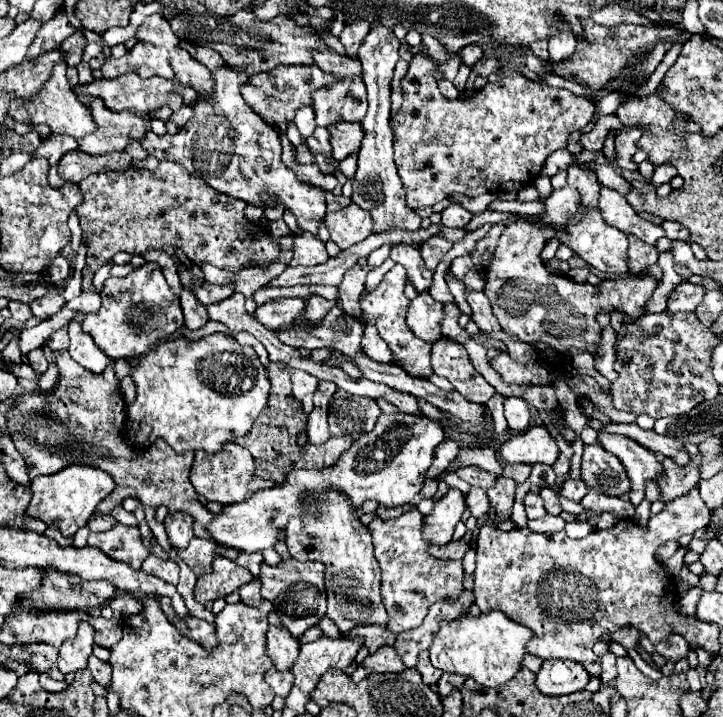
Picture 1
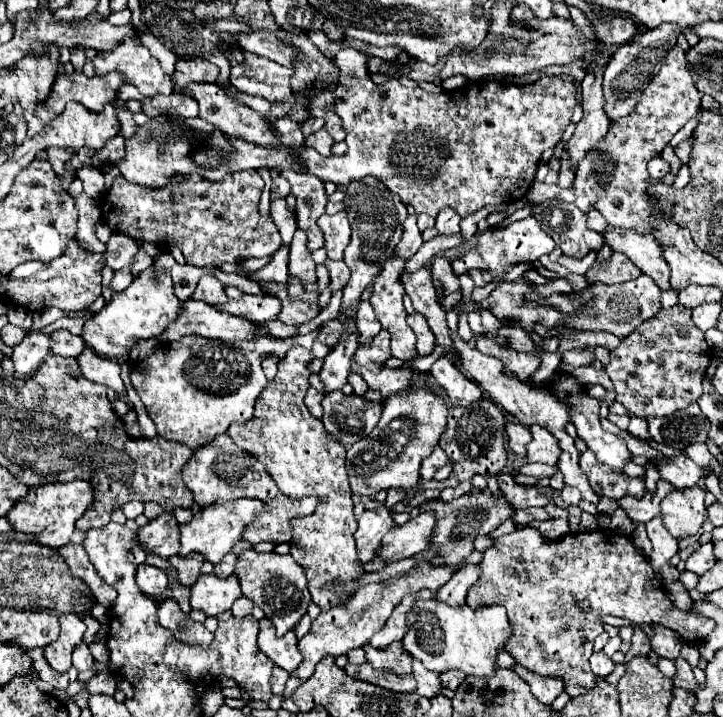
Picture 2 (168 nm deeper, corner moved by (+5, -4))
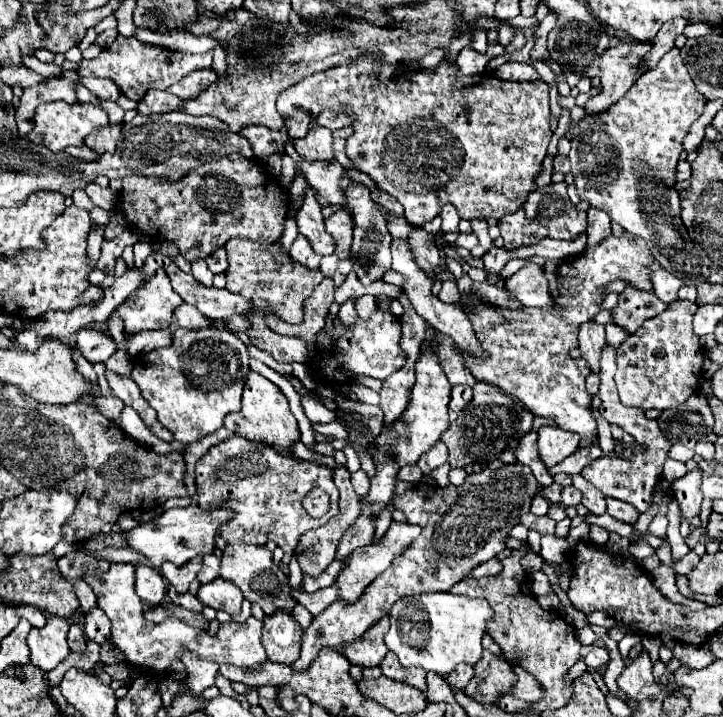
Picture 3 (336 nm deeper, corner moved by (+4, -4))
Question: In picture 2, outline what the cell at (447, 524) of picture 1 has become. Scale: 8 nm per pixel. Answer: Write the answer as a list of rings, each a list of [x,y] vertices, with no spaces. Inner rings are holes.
[[[423,512],[417,518],[409,520],[407,524],[391,528],[383,536],[383,544],[379,546],[375,560],[397,562],[423,552],[429,546],[433,526],[435,526],[435,516],[431,516],[431,512]]]

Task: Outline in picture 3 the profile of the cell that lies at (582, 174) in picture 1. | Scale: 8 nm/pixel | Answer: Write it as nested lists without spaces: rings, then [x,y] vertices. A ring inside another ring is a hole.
[[[622,42],[614,48],[608,48],[600,56],[600,92],[592,96],[584,106],[584,116],[596,116],[614,106],[620,96],[636,80],[636,68],[642,64],[642,56],[648,52],[650,44],[644,42]]]

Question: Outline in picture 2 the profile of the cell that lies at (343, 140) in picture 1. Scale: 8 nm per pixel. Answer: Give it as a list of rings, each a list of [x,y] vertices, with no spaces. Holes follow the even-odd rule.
[[[317,130],[315,134],[305,138],[305,146],[317,150],[321,156],[331,156],[331,146],[333,146],[333,138],[327,134],[327,130]]]

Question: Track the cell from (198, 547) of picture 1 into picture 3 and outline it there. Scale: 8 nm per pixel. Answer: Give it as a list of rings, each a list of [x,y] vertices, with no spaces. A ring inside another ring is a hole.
[[[196,556],[196,558],[188,560],[188,564],[182,564],[182,566],[176,566],[172,562],[164,562],[160,572],[176,588],[178,594],[184,594],[184,592],[188,592],[188,586],[196,578],[200,568],[202,568],[202,556]]]

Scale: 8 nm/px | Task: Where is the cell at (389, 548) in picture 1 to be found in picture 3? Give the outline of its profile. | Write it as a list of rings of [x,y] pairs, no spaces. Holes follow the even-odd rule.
[[[382,616],[374,624],[372,632],[368,632],[368,636],[362,636],[362,640],[350,644],[344,650],[344,656],[352,664],[358,664],[358,666],[378,666],[388,652],[388,648],[384,644],[384,638],[382,638],[388,632],[388,628],[390,628],[390,618]]]

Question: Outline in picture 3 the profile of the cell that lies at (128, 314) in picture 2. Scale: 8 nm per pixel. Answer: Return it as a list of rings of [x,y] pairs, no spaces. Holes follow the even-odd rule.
[[[156,272],[116,312],[124,322],[124,334],[138,334],[142,330],[168,328],[172,312],[180,304],[182,300],[172,290],[166,272]]]

